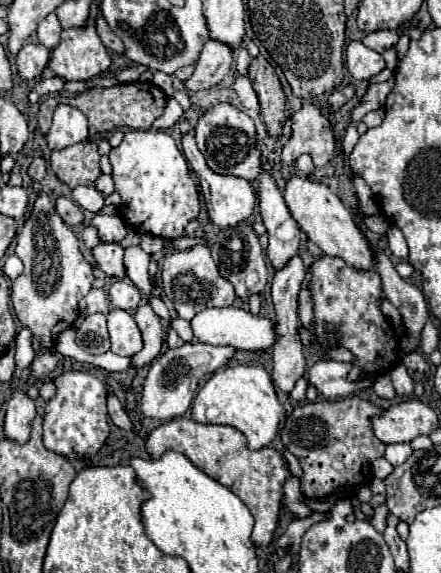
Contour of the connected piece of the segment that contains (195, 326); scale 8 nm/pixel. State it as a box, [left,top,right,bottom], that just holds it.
[190,306,276,350]

